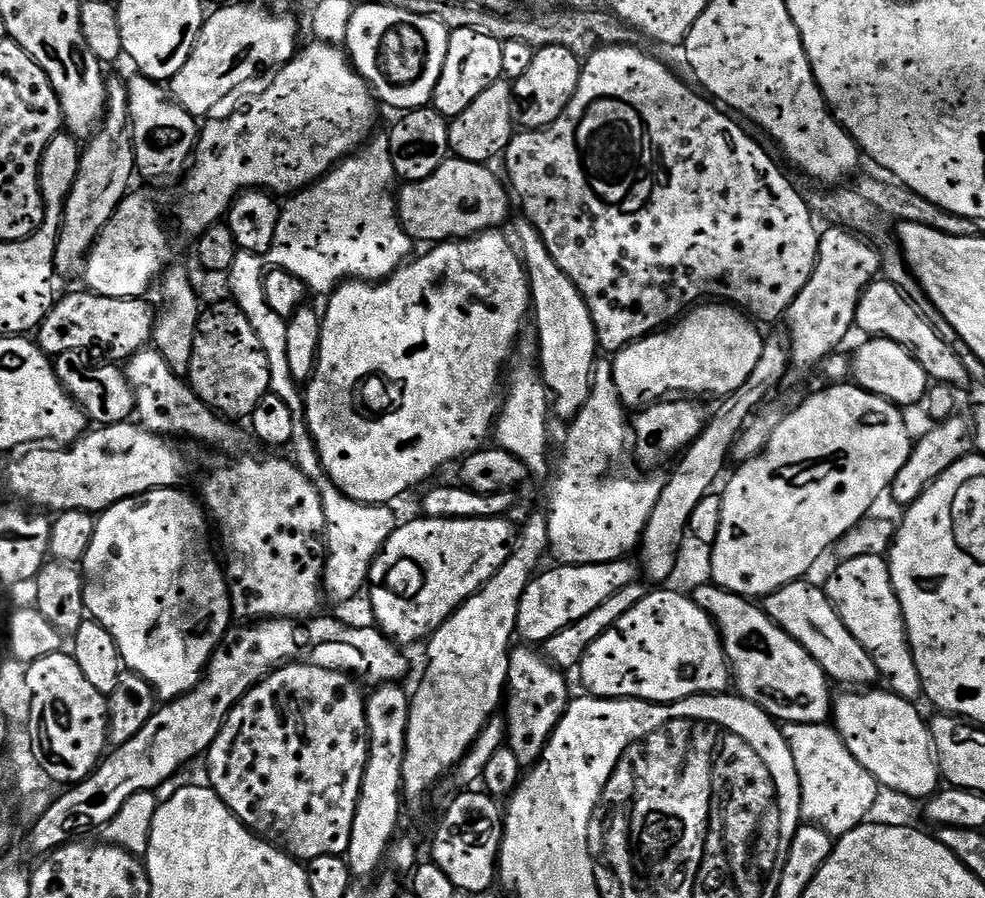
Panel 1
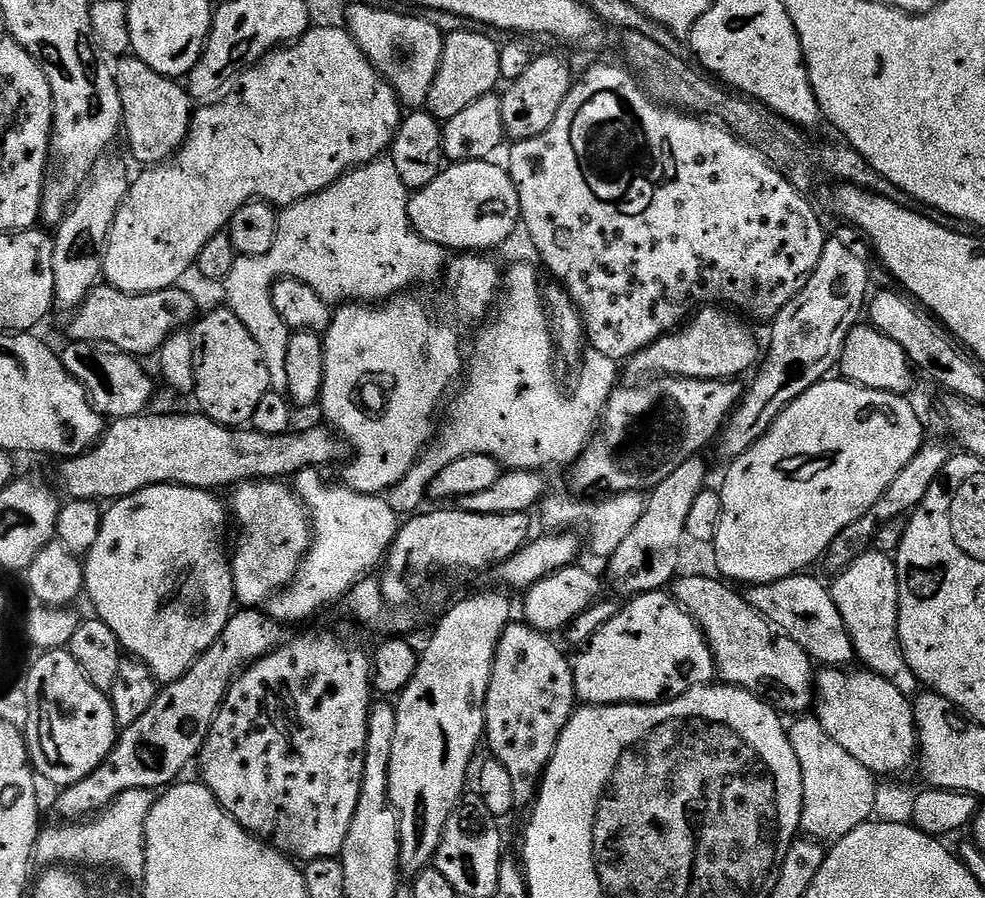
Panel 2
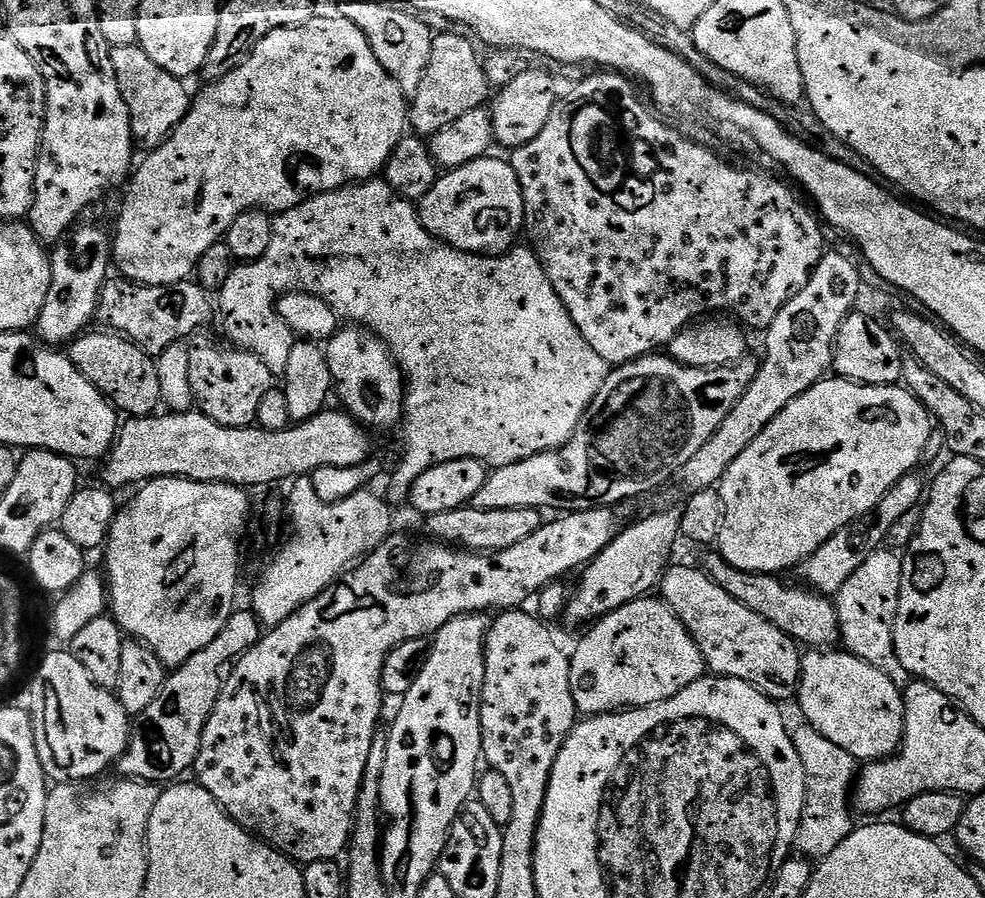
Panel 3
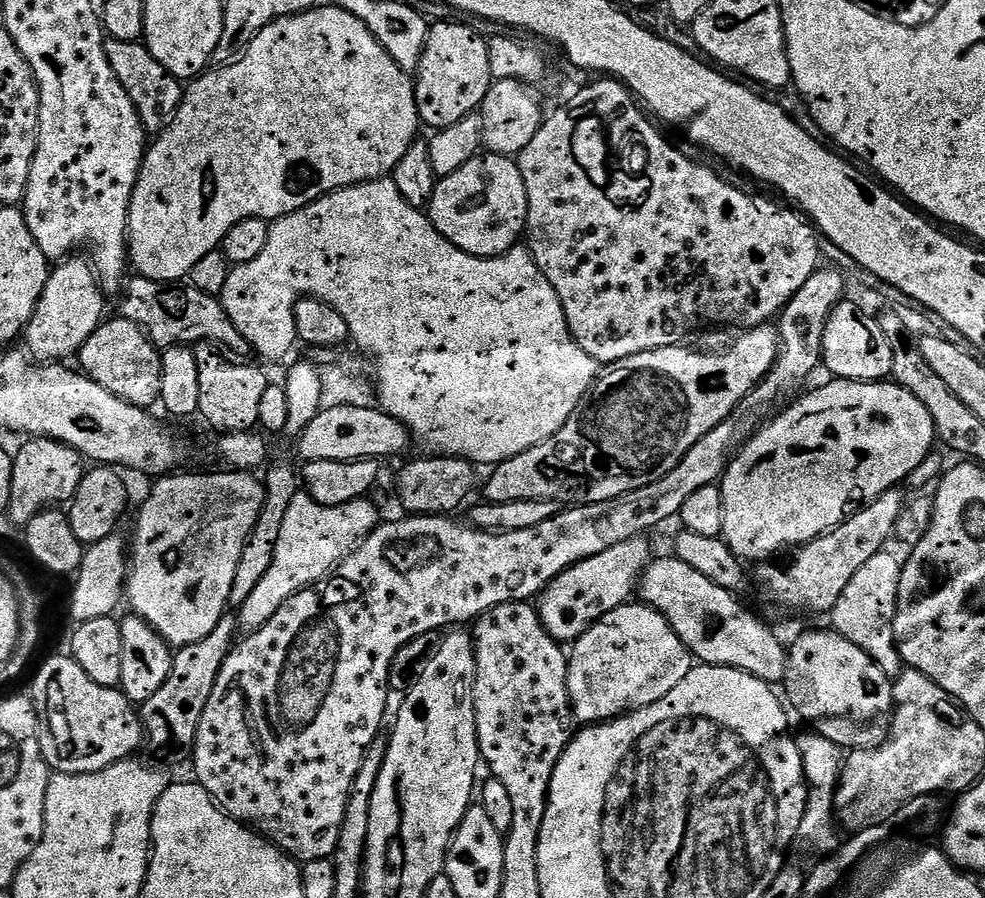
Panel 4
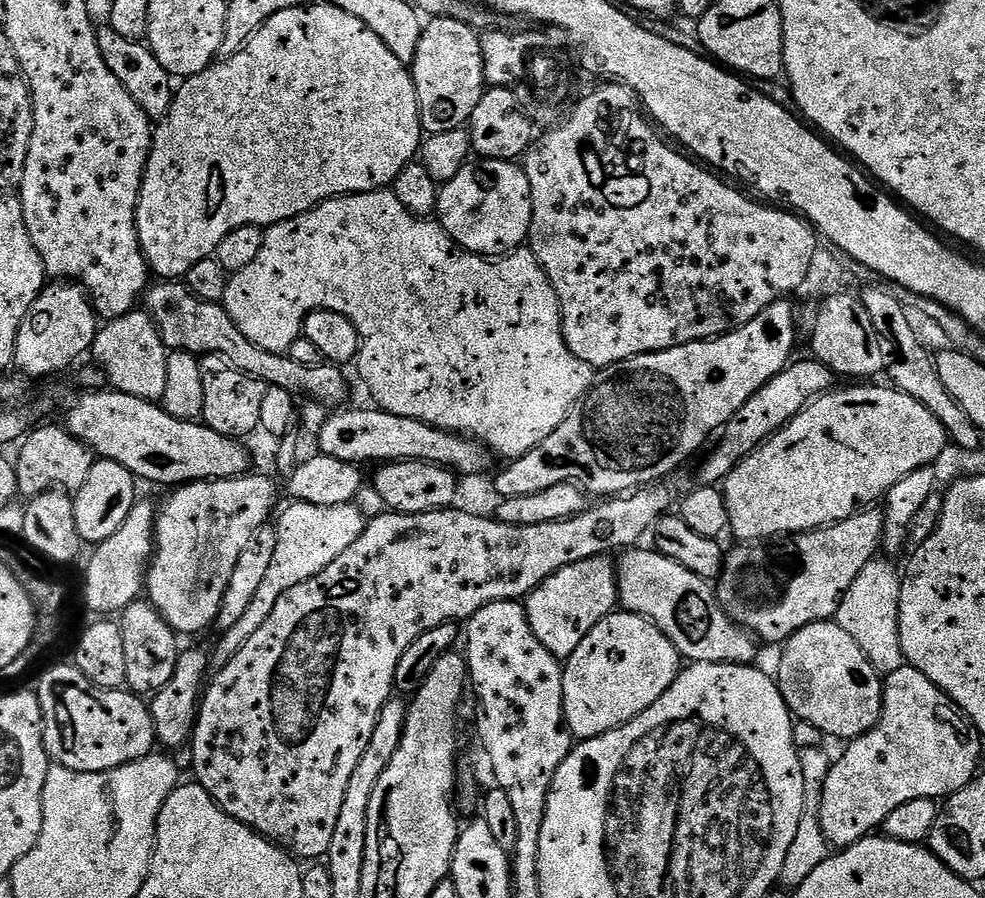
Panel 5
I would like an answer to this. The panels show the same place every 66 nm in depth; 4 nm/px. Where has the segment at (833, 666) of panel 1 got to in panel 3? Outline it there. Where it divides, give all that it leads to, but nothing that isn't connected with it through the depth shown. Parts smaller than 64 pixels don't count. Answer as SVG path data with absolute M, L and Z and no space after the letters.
M712 550L708 556L706 571L730 598L742 602L754 614L766 618L778 630L785 632L797 645L805 646L812 650L824 650L829 646L841 643L840 623L836 613L836 605L827 596L821 596L819 592L807 587L799 588L796 584L783 584L781 577L767 572L747 572L738 570L738 566L730 566L719 551Z

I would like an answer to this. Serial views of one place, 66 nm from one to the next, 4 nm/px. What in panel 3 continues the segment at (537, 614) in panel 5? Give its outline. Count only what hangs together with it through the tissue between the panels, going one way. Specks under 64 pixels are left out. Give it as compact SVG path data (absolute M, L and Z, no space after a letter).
M675 507L638 521L625 532L624 529L617 531L610 546L606 546L606 550L602 550L602 554L595 556L579 573L580 585L568 597L563 623L568 623L572 628L579 624L588 626L630 602L645 599L651 593L648 591L651 588L653 591L664 579L665 572L673 563L672 547L679 536L680 513Z

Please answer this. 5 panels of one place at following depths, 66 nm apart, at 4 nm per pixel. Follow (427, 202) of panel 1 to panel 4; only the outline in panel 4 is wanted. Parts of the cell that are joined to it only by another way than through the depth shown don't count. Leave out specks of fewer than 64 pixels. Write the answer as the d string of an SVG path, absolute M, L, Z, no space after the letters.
M495 154L475 156L462 170L441 176L436 181L436 189L430 198L426 215L434 230L442 234L458 250L466 250L471 256L503 256L521 243L528 226L528 203L526 202L526 182L522 182L520 165L515 159Z

